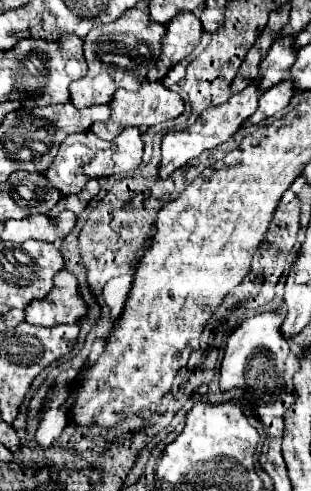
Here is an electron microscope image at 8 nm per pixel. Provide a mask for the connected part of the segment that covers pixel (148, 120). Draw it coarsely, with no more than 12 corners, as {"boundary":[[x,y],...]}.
{"boundary":[[145,80],[117,90],[113,114],[91,132],[113,140],[127,126],[155,126],[183,114],[177,92]]}

